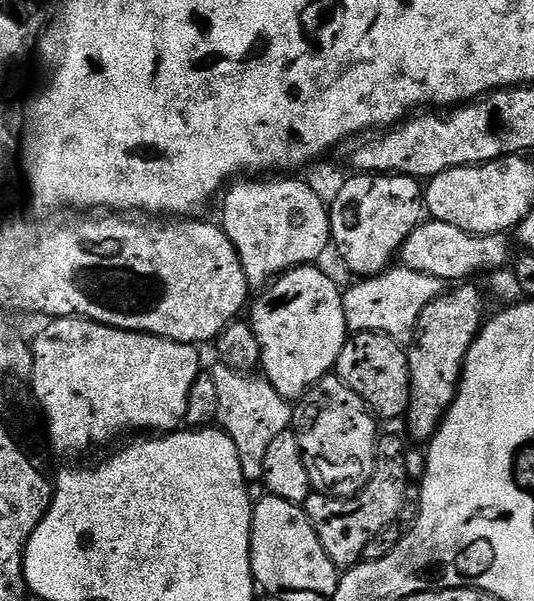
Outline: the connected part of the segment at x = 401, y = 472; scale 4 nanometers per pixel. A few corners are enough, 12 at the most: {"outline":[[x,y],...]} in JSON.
{"outline":[[378,438],[378,464],[354,497],[311,492],[305,511],[340,571],[395,524],[408,445]]}

